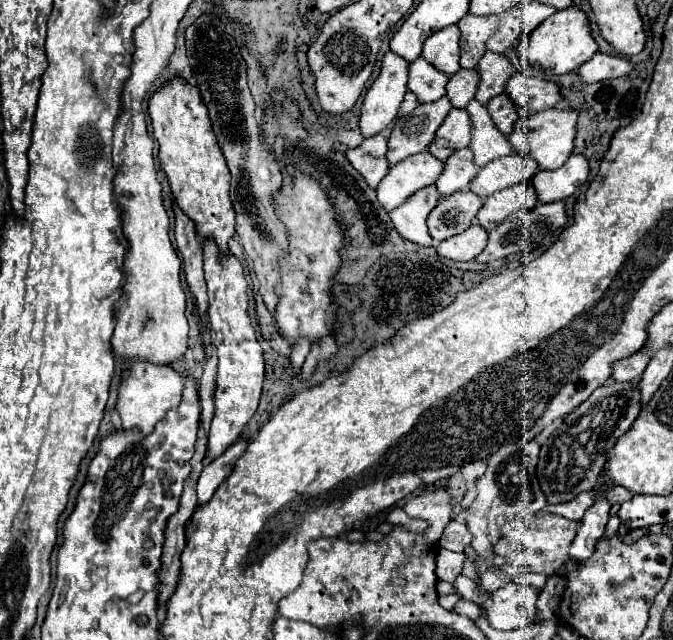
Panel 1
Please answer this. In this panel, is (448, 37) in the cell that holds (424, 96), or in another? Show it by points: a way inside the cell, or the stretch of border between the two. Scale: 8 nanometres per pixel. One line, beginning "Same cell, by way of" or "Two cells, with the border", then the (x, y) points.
Two cells, with the border (421, 56), (429, 60), (430, 63), (433, 63), (438, 71), (443, 71), (446, 75), (451, 76)

